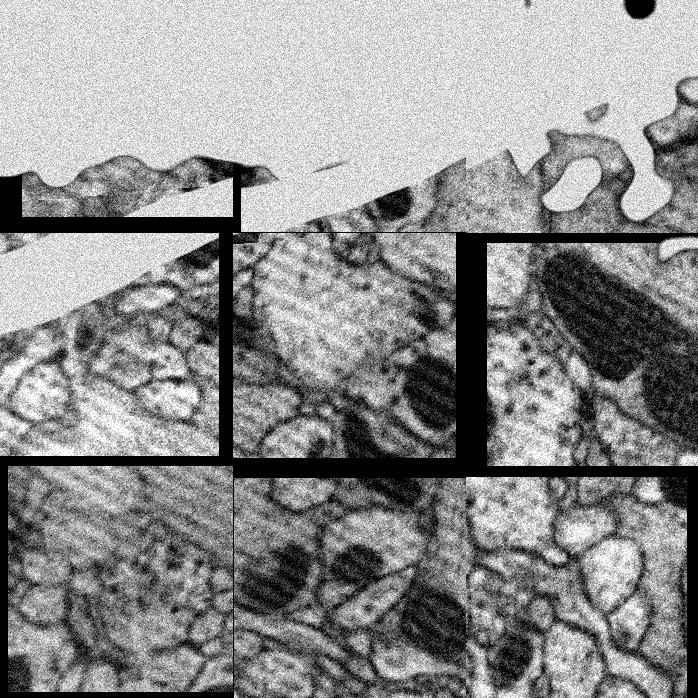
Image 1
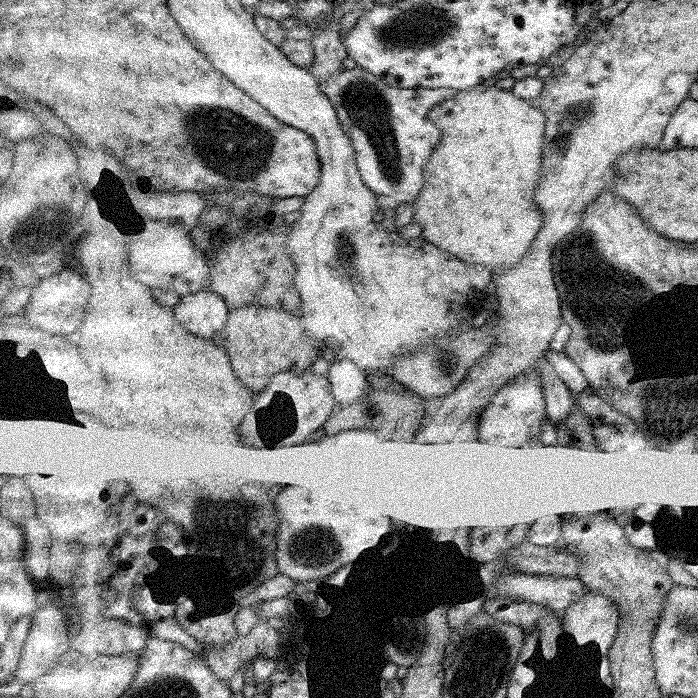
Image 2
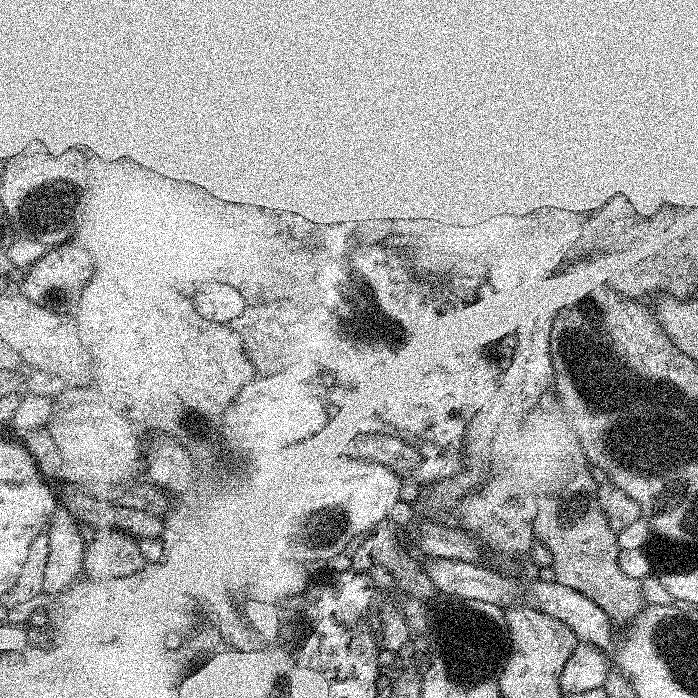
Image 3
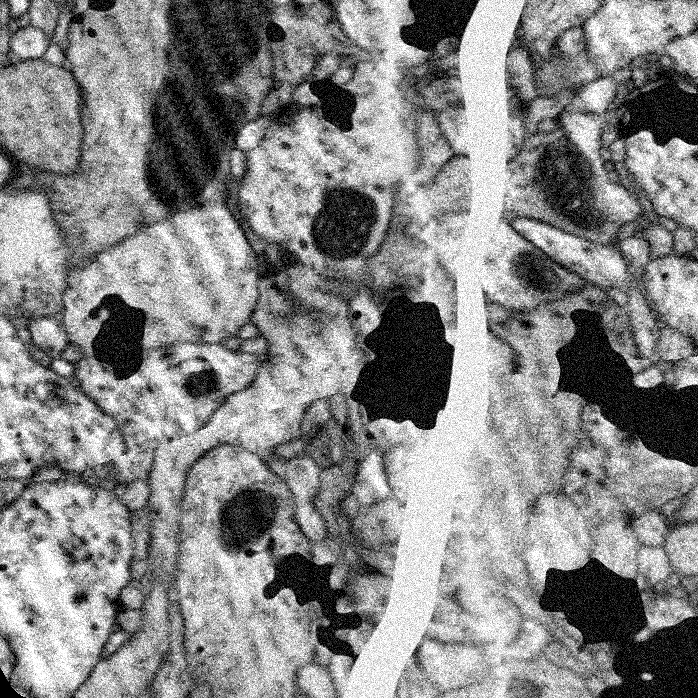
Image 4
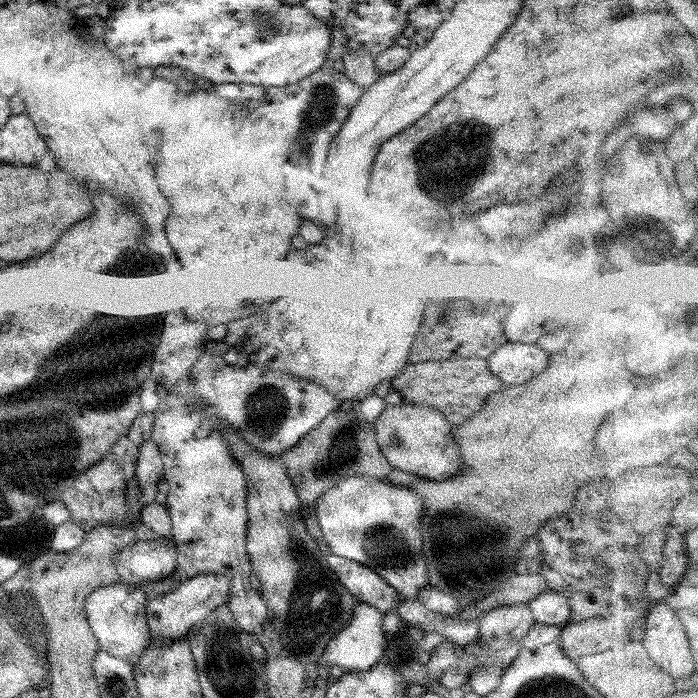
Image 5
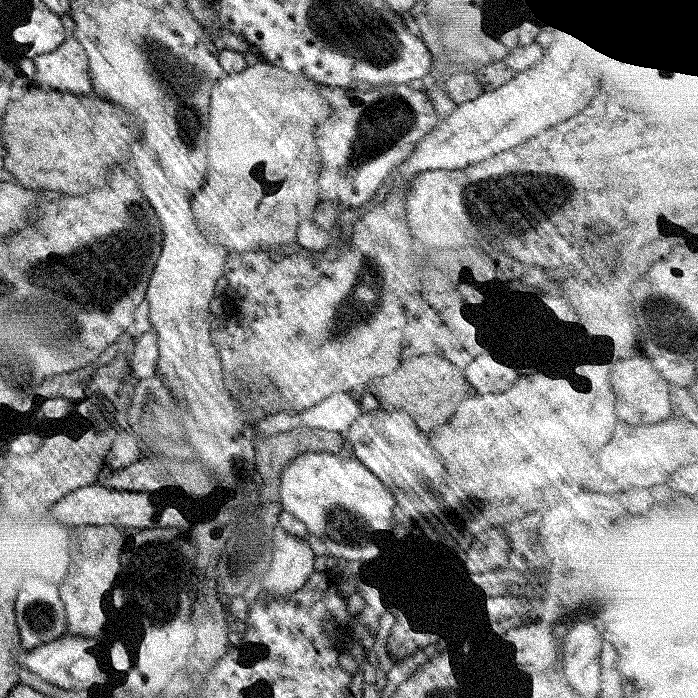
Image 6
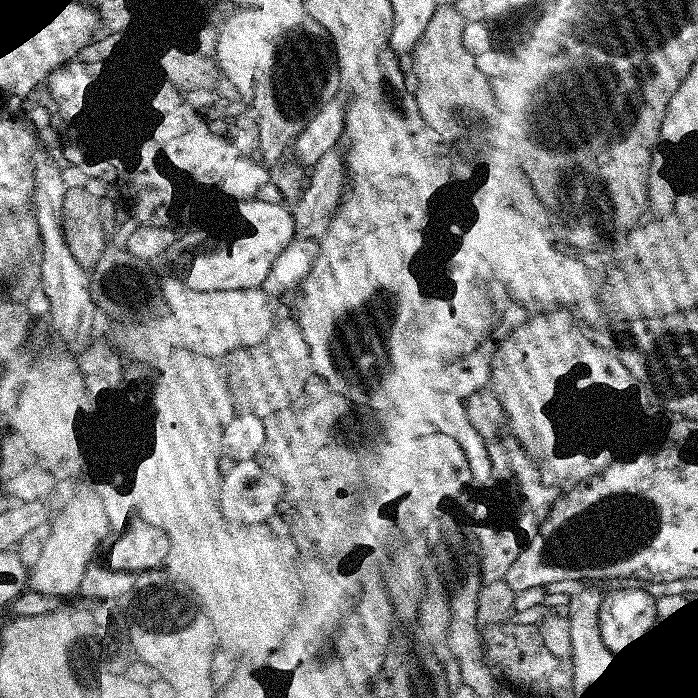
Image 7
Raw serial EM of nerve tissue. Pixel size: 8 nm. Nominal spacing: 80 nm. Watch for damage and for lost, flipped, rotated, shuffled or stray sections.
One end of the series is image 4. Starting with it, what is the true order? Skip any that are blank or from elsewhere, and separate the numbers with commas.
4, 1, 5, 2, 6, 3, 7

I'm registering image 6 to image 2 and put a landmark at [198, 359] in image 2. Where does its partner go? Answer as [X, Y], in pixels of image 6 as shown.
[488, 415]

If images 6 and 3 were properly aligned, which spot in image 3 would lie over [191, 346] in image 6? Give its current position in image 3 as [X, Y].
[493, 423]

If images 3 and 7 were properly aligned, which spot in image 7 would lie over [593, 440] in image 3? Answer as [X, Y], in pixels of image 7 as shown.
[525, 140]

